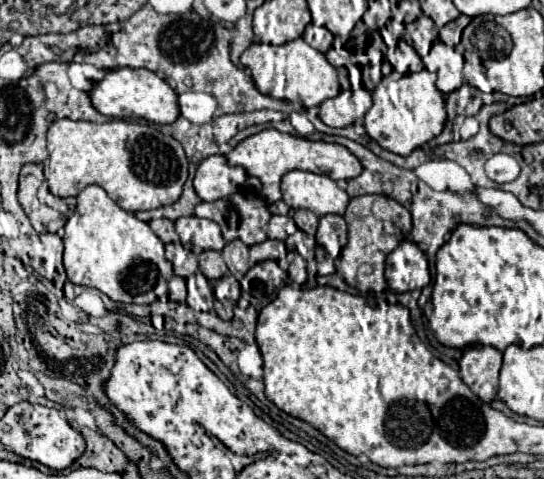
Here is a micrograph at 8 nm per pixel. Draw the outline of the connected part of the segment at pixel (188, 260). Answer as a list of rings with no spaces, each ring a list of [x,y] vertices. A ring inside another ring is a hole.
[[[181,243],[165,245],[165,257],[171,261],[175,275],[187,279],[197,271],[197,255],[183,249]]]

